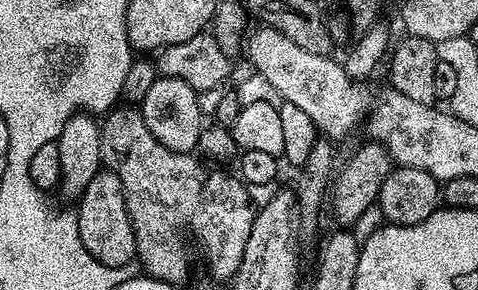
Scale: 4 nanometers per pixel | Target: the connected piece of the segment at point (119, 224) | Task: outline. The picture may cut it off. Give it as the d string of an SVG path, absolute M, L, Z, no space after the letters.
M102 170L87 182L79 197L81 205L75 208L79 222L79 234L83 238L83 246L99 262L112 268L121 268L124 264L134 263L137 255L135 230L127 210L127 202L123 194L123 182L108 170Z

